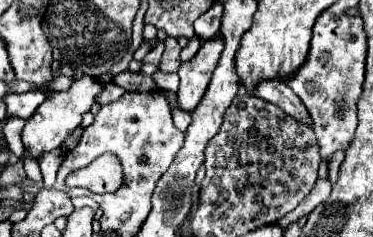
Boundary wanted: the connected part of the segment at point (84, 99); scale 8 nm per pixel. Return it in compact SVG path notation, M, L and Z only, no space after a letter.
M81 75L73 81L73 85L67 91L51 93L45 99L45 103L35 111L35 115L23 127L23 145L29 149L29 153L33 157L39 157L41 153L59 147L67 139L67 135L75 127L81 125L81 115L91 109L91 105L95 103L95 99L103 91L103 87L105 87L105 83L101 83L97 77Z

